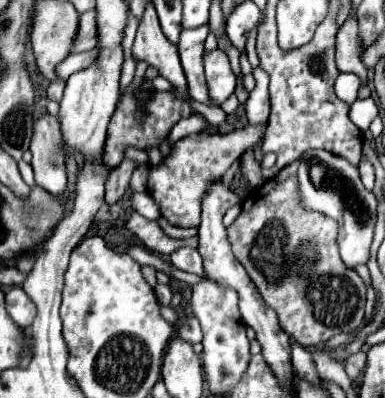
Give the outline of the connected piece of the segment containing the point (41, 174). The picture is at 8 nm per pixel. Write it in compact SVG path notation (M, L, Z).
M40 113L38 119L34 119L34 133L32 133L32 167L36 173L36 185L46 189L52 195L62 195L66 189L66 167L62 161L62 147L60 147L60 123L50 113Z

